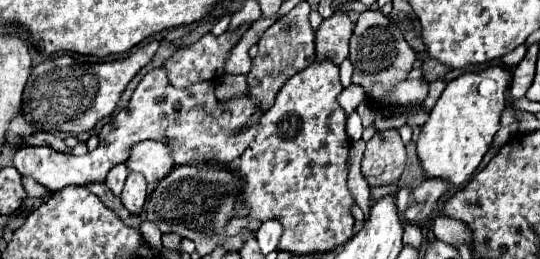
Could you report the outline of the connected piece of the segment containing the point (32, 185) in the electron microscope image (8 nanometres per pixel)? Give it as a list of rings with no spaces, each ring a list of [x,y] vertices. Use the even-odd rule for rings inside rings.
[[[24,178],[22,182],[24,182],[24,188],[26,188],[28,196],[32,196],[32,198],[44,198],[44,196],[48,196],[48,194],[50,194],[50,192],[48,192],[48,188],[40,186],[40,184],[38,184],[36,180],[32,180],[32,178]]]

